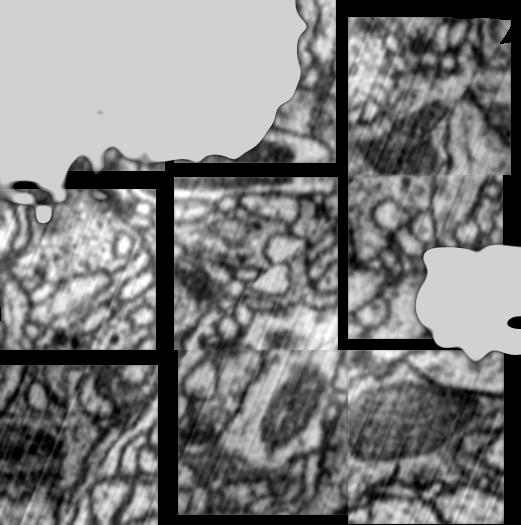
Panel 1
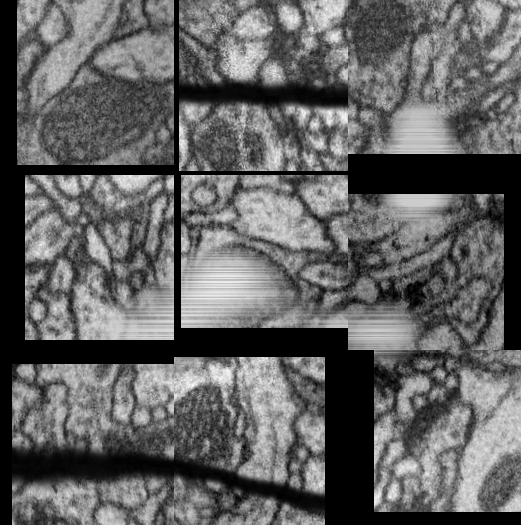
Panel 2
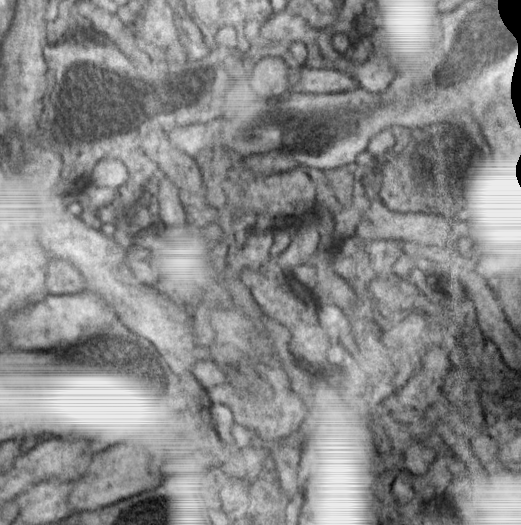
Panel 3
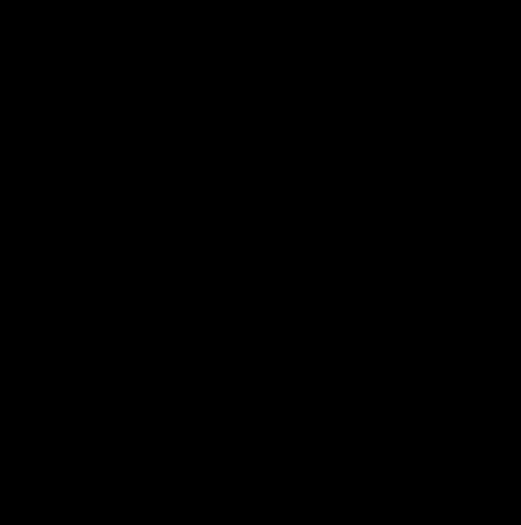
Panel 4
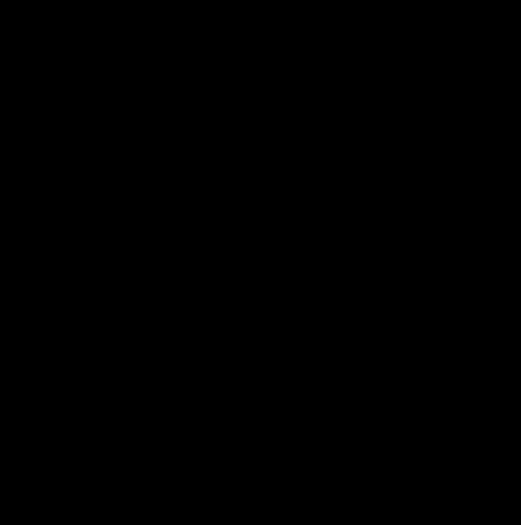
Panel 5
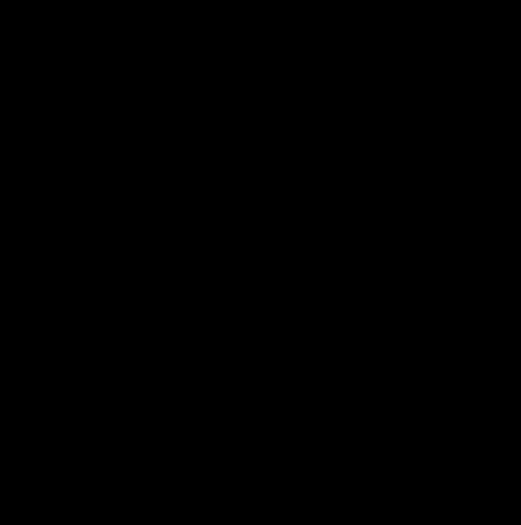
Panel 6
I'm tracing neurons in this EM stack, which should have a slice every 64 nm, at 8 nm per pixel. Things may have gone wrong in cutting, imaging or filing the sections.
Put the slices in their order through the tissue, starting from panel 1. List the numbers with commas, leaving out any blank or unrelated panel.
1, 2, 3

